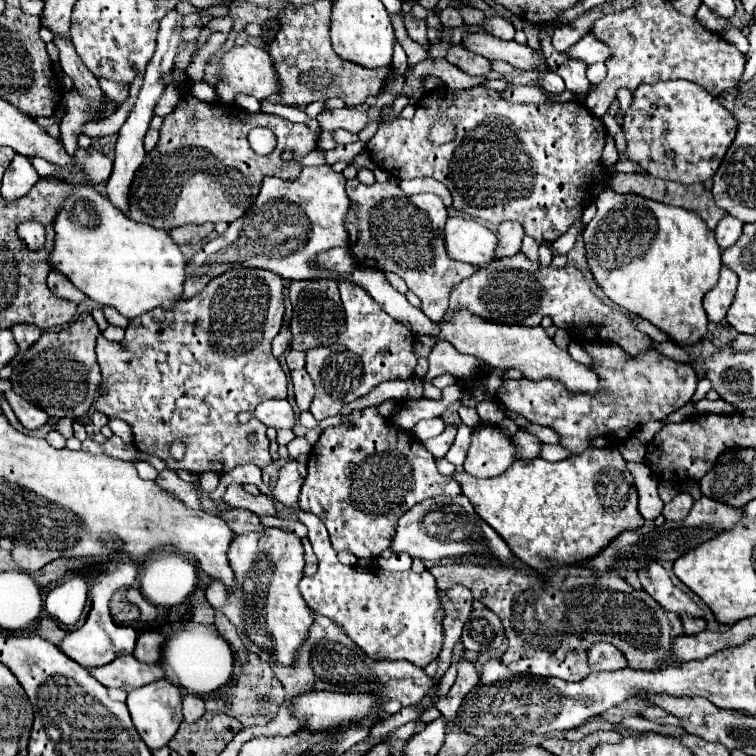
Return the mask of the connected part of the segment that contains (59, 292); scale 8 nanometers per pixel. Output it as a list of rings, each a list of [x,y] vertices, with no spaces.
[[[52,270],[50,274],[48,274],[48,288],[56,294],[56,296],[60,296],[60,298],[64,298],[64,300],[72,300],[72,302],[82,302],[86,296],[84,296],[84,292],[80,292],[62,272],[58,272],[58,270]]]

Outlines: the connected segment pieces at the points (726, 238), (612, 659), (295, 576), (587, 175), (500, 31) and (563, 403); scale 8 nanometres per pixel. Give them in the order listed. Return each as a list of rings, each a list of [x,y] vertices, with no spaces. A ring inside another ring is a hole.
[[[724,216],[720,220],[720,224],[716,226],[714,234],[716,234],[716,240],[718,240],[718,246],[724,250],[724,248],[730,248],[738,242],[738,238],[742,236],[742,226],[744,222],[742,220],[736,220],[732,216]]]
[[[596,642],[588,650],[588,666],[596,672],[620,670],[626,666],[626,660],[624,660],[624,654],[616,646],[608,642]]]
[[[266,528],[254,534],[240,534],[232,540],[228,550],[230,566],[234,568],[238,588],[226,592],[220,582],[212,582],[206,588],[206,598],[210,606],[222,612],[238,630],[242,644],[248,652],[258,654],[266,664],[292,666],[308,630],[314,624],[312,610],[304,602],[298,582],[304,576],[304,556],[302,542],[294,532],[284,528]]]
[[[474,86],[458,92],[438,88],[424,92],[416,104],[416,114],[410,120],[396,118],[388,124],[380,124],[374,138],[368,140],[368,156],[398,180],[412,180],[420,176],[432,176],[440,180],[454,198],[454,208],[490,224],[504,220],[518,220],[526,234],[538,242],[554,242],[560,238],[582,210],[596,200],[600,190],[608,184],[608,174],[600,162],[606,142],[604,124],[584,108],[584,104],[568,102],[544,102],[544,104],[510,104],[504,102],[496,90]],[[438,118],[448,118],[456,124],[456,138],[448,144],[432,144],[428,134]]]
[[[486,16],[480,26],[482,26],[488,34],[494,34],[494,36],[498,36],[498,38],[502,38],[502,40],[514,38],[514,32],[516,32],[514,26],[512,26],[508,20],[500,18],[500,16]]]
[[[582,342],[582,348],[596,360],[594,370],[600,376],[602,392],[598,396],[572,394],[554,380],[530,382],[530,380],[508,380],[496,396],[508,412],[520,414],[534,424],[550,426],[558,432],[560,444],[572,454],[580,454],[586,448],[620,446],[630,438],[630,432],[648,420],[662,420],[668,414],[682,408],[696,390],[696,374],[690,364],[680,364],[658,350],[646,352],[638,358],[630,358],[616,344],[594,344]]]

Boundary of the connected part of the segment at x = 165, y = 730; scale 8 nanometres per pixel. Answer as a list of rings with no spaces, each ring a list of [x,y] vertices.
[[[156,680],[156,682],[150,682],[146,686],[132,690],[128,694],[126,704],[128,704],[132,722],[140,734],[140,738],[146,742],[146,746],[150,750],[164,748],[172,740],[172,736],[178,732],[178,726],[182,722],[182,710],[180,710],[182,708],[182,694],[168,680]]]

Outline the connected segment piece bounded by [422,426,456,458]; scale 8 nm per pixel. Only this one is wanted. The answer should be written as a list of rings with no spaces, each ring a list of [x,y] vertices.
[[[448,426],[440,436],[432,438],[432,440],[426,440],[422,444],[428,452],[432,452],[434,458],[444,458],[446,452],[450,450],[452,442],[454,442],[454,436],[456,436],[456,426]]]

